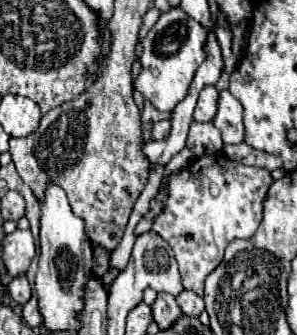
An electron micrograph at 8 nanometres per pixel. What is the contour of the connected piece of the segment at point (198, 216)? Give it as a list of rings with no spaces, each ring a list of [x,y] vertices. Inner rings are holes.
[[[222,152],[204,154],[166,178],[168,198],[164,210],[152,220],[152,232],[172,246],[186,290],[204,296],[204,280],[222,262],[224,248],[232,240],[250,238],[256,232],[262,220],[262,202],[272,182],[268,170],[238,164]]]

